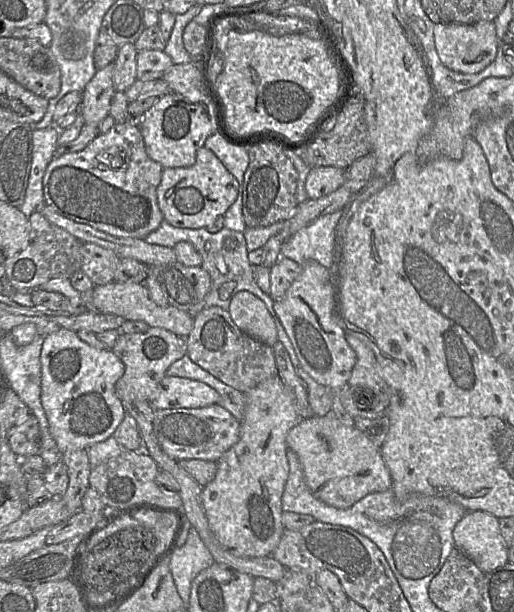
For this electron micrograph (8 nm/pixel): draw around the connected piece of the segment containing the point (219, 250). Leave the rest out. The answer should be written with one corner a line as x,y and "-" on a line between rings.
162,221
159,227
147,235
144,240
147,243
169,248
173,248
179,242
189,242
200,254
202,258
201,267
210,275
211,286
205,298
199,304
189,309
188,313
193,317
193,320
197,313
210,306
218,306
227,310
233,295
240,291
251,292
265,303
275,322
278,340
289,353
293,366
295,368
299,367
300,362
296,356
291,340
287,336
283,325
274,311
274,300
270,297
269,293
263,292
255,281
255,266
248,260
249,251
247,250
244,232
237,232
224,227
217,233
211,233
207,231
206,228
178,228
170,225
166,221

